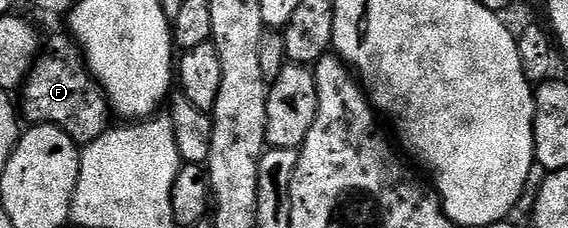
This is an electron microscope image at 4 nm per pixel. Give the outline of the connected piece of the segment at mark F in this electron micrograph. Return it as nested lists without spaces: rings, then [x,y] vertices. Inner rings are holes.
[[[72,35],[53,36],[44,41],[41,53],[33,63],[33,69],[29,72],[23,87],[20,89],[21,104],[19,100],[19,112],[30,121],[30,125],[49,124],[53,128],[63,130],[79,146],[95,142],[110,127],[111,109],[109,99],[101,88],[100,83],[89,72],[85,55],[81,51],[80,44],[73,39]]]

